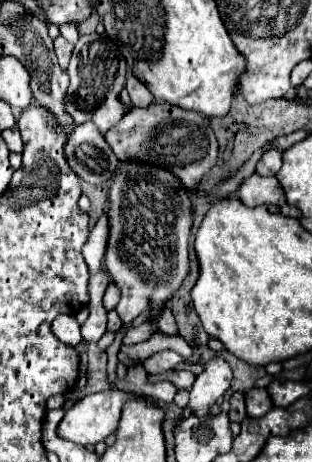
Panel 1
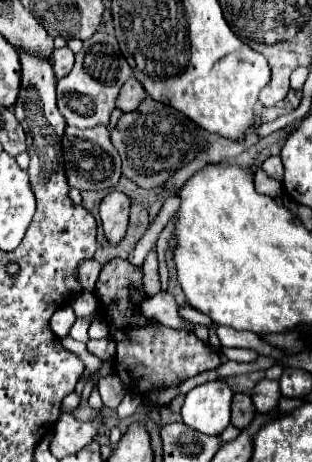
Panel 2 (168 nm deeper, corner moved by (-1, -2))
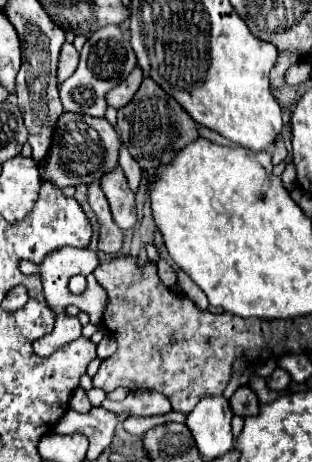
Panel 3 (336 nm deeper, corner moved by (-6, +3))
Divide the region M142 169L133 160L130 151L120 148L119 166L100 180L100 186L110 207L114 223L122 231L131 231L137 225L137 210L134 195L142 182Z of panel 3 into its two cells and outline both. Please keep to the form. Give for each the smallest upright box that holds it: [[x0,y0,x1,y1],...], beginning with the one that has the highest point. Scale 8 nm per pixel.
[[119,145,142,194],[100,165,137,231]]

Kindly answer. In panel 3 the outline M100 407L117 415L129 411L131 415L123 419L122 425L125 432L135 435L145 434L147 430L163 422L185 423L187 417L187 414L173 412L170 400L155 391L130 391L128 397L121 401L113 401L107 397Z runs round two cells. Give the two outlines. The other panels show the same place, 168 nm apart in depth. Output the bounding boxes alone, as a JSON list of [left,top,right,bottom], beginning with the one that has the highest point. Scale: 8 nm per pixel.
[[100,391,172,417],[122,411,187,435]]

